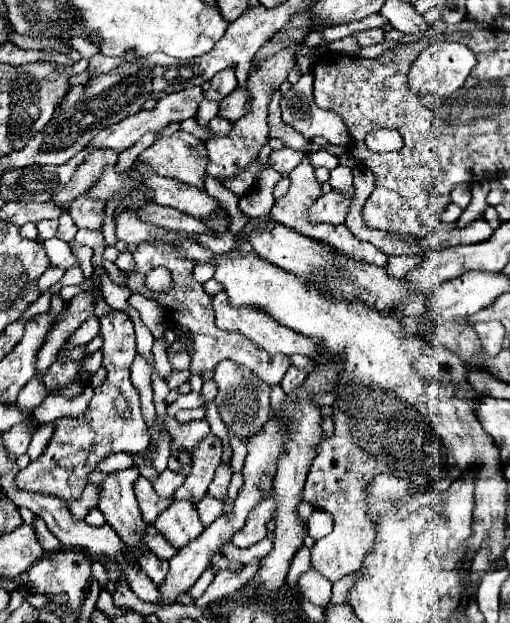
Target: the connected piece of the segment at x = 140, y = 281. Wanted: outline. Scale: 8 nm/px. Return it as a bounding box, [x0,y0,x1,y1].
[126,241,290,385]

